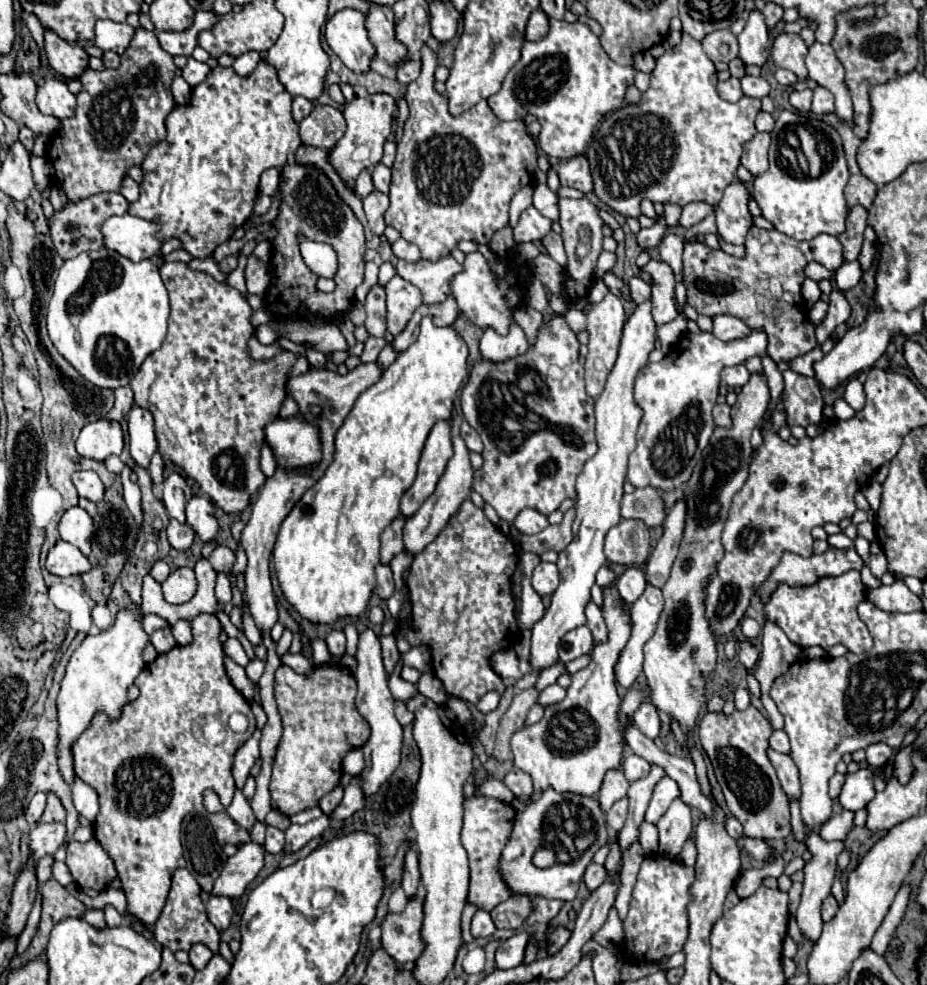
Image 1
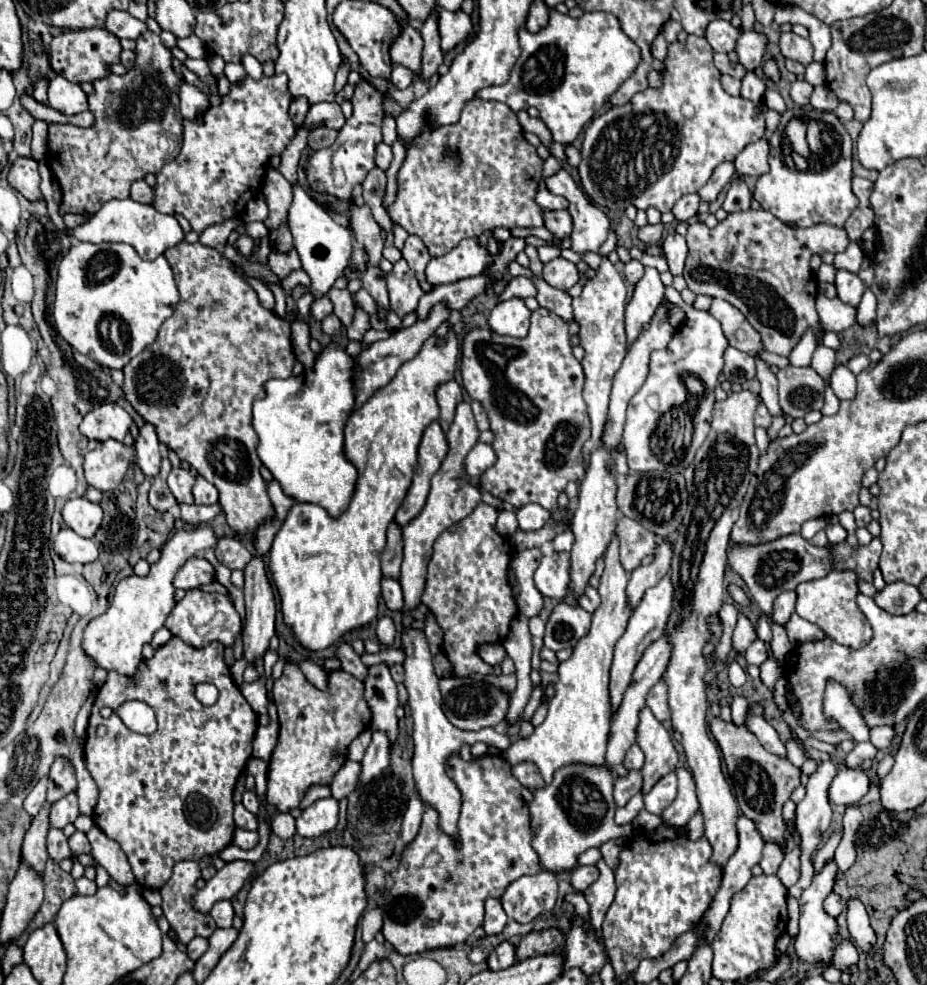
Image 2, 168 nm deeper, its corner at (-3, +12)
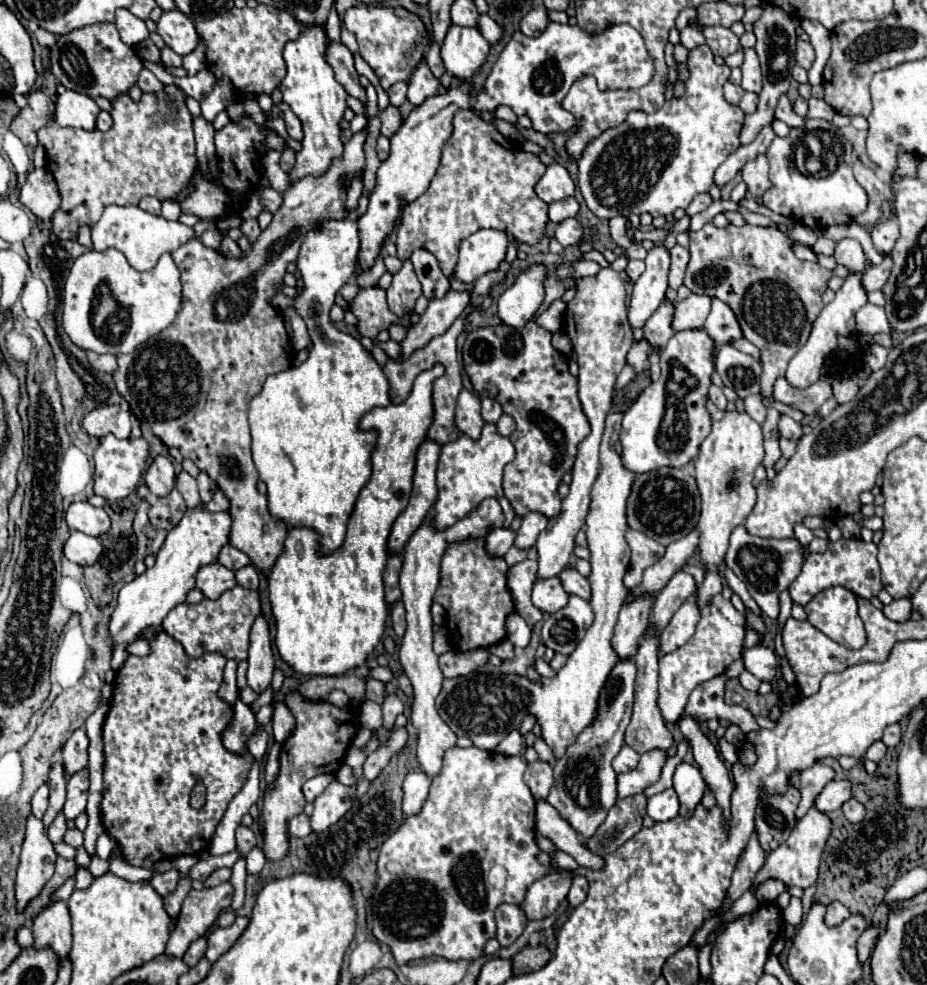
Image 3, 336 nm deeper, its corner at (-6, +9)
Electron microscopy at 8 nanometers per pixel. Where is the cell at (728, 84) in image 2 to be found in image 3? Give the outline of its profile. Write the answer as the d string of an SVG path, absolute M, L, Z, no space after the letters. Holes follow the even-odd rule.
M730 81L724 85L724 99L726 99L728 103L738 105L740 99L742 99L742 95L744 95L744 89L742 89L740 85L734 85L734 83L730 83Z

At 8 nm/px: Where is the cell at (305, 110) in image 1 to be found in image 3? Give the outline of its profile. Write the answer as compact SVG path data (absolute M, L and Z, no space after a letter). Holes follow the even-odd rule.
M282 103L280 109L282 109L282 119L284 119L284 123L286 123L286 131L288 131L288 135L290 135L292 139L300 141L302 135L304 135L304 133L302 133L302 123L300 123L300 119L290 111L290 107L288 107L286 103Z

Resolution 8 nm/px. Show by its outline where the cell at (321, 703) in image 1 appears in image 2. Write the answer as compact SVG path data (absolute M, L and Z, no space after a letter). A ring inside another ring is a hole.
M287 662L283 676L271 688L279 710L279 742L269 760L267 800L279 812L297 808L305 792L315 786L329 786L333 776L347 760L349 744L369 728L371 710L365 704L361 680L343 670L333 670L327 676L327 690L317 690L299 670Z

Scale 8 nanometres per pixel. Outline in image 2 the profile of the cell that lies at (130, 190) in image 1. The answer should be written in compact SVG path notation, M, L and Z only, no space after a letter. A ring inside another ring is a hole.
M135 180L131 184L131 198L141 202L141 204L151 204L153 192L151 192L151 188L149 188L149 184L145 180Z

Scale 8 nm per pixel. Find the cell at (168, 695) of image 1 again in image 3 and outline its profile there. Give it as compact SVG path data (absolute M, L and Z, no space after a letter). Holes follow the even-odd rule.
M162 631L162 633L158 633L154 637L154 641L150 641L150 653L146 657L130 655L126 659L124 667L116 675L116 681L114 681L114 699L112 699L112 707L110 707L110 713L108 713L106 723L104 723L104 755L106 755L106 765L104 765L104 799L102 799L102 805L100 807L102 807L102 823L104 823L106 831L108 831L108 835L112 839L116 839L116 843L124 849L124 855L126 855L126 859L128 859L130 865L154 867L160 859L172 859L172 857L186 855L186 853L192 853L192 851L196 851L196 855L202 853L202 851L208 851L210 839L214 835L214 829L220 823L222 815L226 813L228 803L232 801L232 797L246 783L246 777L250 773L250 767L252 767L254 757L250 753L246 753L246 755L228 753L224 749L222 741L220 741L222 731L228 727L228 723L232 719L232 707L226 705L218 697L218 687L222 683L224 665L226 665L226 657L224 655L218 655L218 653L210 653L210 655L204 655L200 659L192 659L192 657L184 655L182 645L178 641L174 641L168 633ZM198 779L202 779L204 785L206 785L206 803L204 803L202 809L192 809L188 805L188 799L190 799L190 791L192 791L192 787L196 785Z

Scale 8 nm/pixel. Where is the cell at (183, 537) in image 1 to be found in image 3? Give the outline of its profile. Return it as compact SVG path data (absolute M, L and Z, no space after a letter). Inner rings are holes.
M218 489L216 493L214 493L214 497L212 497L212 501L210 503L206 503L206 505L202 505L206 511L212 511L212 513L216 513L216 511L228 511L228 507L230 507L230 503L228 503L228 499L226 499L226 495Z

